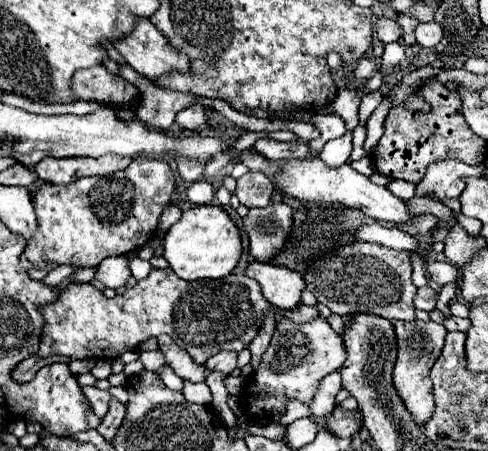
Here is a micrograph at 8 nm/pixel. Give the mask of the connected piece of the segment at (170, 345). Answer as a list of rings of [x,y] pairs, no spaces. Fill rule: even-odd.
[[[162,334],[158,336],[158,348],[166,356],[166,364],[180,376],[190,382],[204,382],[206,378],[206,366],[198,366],[192,362],[190,354],[180,348],[170,336]]]

